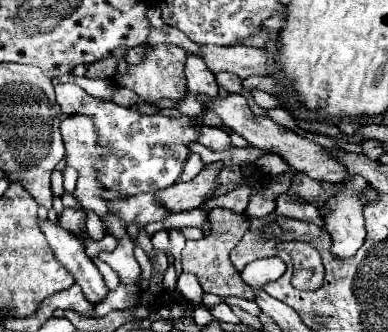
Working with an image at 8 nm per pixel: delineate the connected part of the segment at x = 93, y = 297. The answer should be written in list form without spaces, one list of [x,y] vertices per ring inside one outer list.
[[[38,220],[44,236],[48,238],[52,252],[56,260],[74,276],[74,282],[82,288],[86,300],[90,304],[100,304],[106,300],[106,294],[110,292],[104,284],[102,274],[94,266],[94,262],[86,256],[82,244],[64,228],[60,228],[56,222],[50,220]]]

